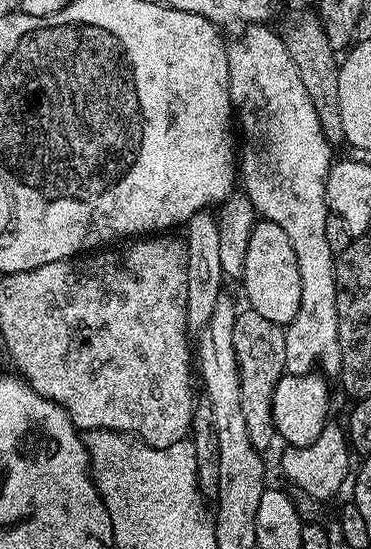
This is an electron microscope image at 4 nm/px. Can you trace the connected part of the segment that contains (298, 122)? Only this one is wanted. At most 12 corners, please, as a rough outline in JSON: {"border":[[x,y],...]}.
{"border":[[279,32],[228,45],[242,192],[302,275],[286,370],[340,372],[334,146]]}

